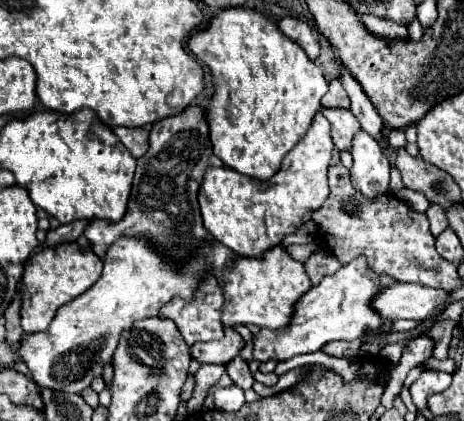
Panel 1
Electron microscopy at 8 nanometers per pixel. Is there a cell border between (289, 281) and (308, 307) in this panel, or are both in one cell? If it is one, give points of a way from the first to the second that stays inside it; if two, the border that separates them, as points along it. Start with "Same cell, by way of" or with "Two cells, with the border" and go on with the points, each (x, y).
Two cells, with the border (261, 329), (274, 330), (275, 332), (288, 329), (292, 325), (297, 302), (306, 293), (309, 293), (309, 290), (314, 285)

